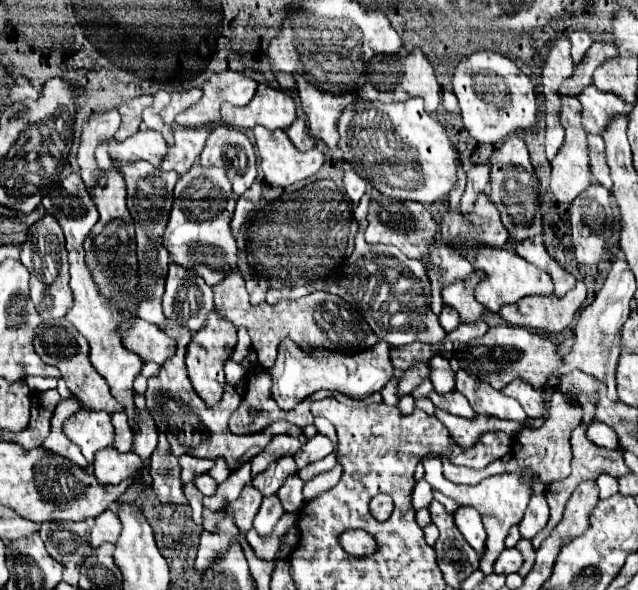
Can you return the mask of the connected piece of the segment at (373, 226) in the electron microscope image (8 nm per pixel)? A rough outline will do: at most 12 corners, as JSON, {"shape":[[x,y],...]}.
{"shape":[[378,195],[368,243],[420,261],[438,237],[422,203]]}

